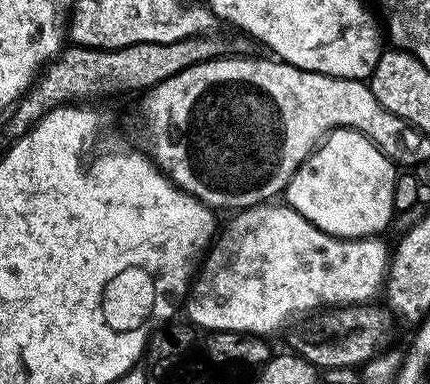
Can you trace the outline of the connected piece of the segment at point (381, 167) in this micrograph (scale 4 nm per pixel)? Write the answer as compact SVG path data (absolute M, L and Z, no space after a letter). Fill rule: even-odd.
M335 128L293 174L285 189L285 202L313 222L313 226L343 240L379 236L396 215L393 202L396 175L396 165L364 132Z

